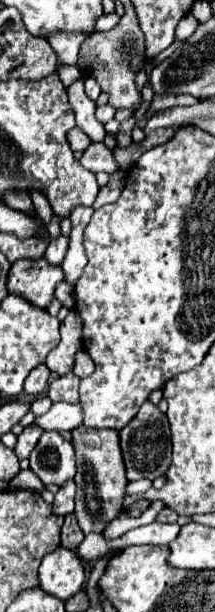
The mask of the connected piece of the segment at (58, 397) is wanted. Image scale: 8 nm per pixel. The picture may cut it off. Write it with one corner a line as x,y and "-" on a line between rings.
67,373
63,377
53,379
47,395
51,401
77,403
79,401
79,377
75,373

